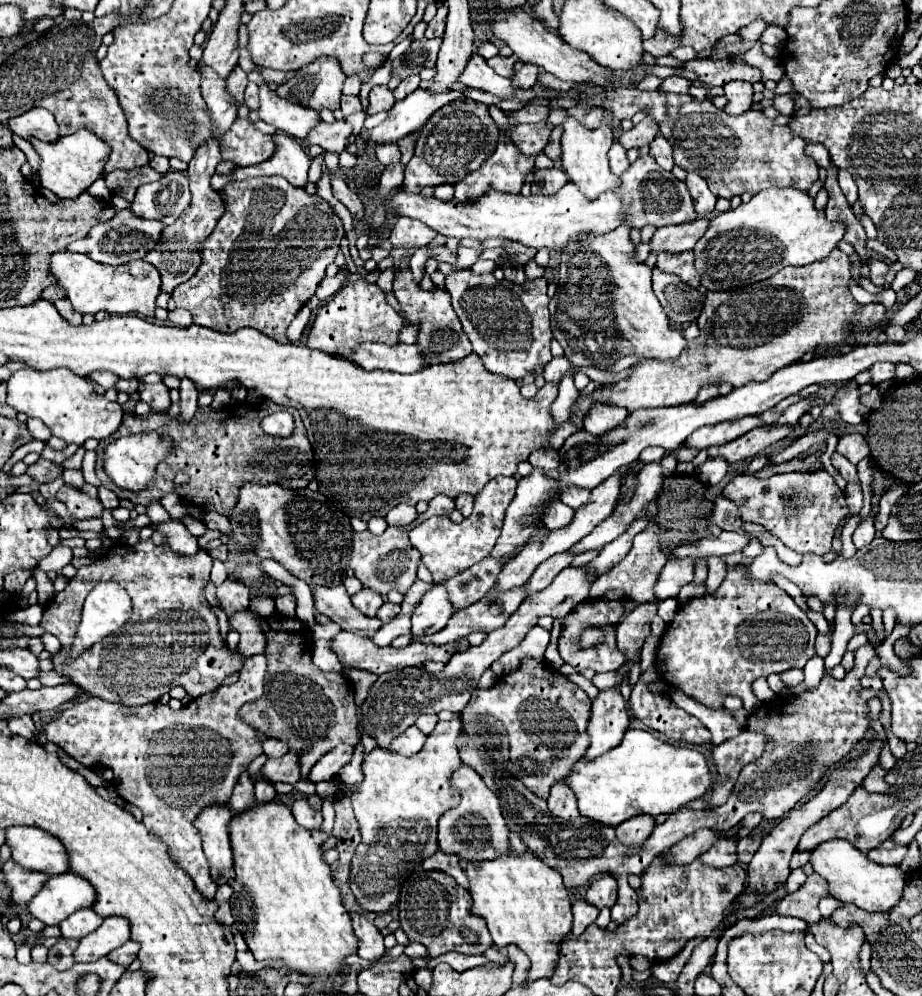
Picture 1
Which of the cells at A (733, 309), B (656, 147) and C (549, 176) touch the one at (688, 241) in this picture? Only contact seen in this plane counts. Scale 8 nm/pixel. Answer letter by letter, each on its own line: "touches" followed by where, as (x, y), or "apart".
A: apart
B: apart
C: apart

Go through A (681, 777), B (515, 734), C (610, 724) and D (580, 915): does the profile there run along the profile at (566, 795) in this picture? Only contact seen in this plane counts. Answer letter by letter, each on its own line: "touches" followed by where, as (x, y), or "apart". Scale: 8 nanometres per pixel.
A: touches (573, 795)
B: touches (553, 785)
C: apart
D: apart

